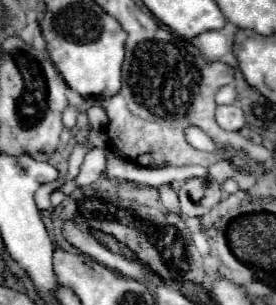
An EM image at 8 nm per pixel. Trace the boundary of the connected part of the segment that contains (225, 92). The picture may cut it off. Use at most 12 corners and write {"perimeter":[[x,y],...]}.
{"perimeter":[[225,85],[217,93],[217,105],[233,105],[237,91]]}

